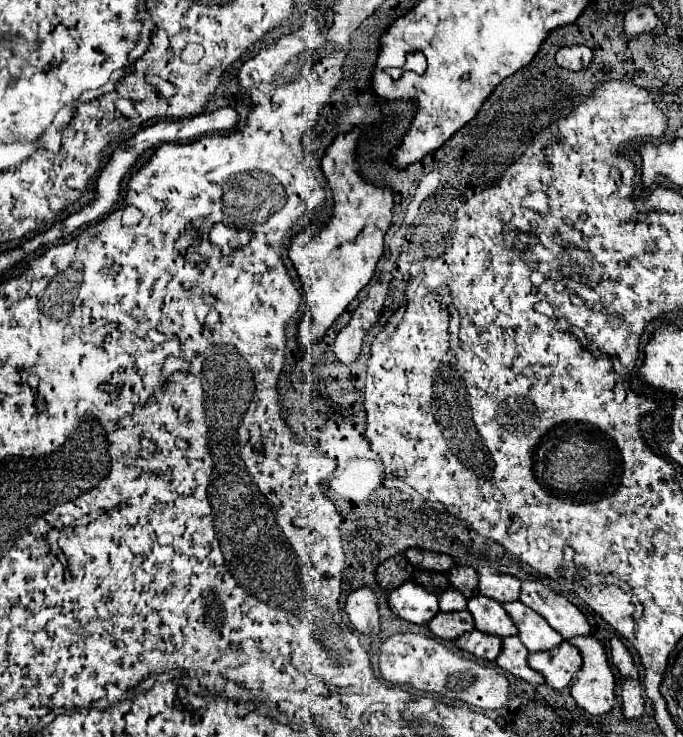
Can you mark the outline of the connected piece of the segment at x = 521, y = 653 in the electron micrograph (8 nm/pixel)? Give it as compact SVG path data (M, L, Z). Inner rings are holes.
M509 636L503 638L503 652L499 654L499 658L495 660L499 668L511 672L513 676L527 680L531 684L543 684L543 676L539 676L539 672L531 670L527 664L527 648L523 648L523 642L517 636Z

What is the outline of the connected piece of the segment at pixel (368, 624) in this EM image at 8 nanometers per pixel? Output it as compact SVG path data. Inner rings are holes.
M361 586L353 590L347 596L345 610L349 614L351 624L363 632L363 634L377 634L379 632L379 604L377 604L377 594L369 586Z

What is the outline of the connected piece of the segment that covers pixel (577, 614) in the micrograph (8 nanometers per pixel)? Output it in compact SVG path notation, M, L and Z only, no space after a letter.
M523 582L519 600L537 614L541 614L551 624L551 628L555 628L565 640L593 634L593 626L589 624L585 614L565 596L555 594L541 582Z

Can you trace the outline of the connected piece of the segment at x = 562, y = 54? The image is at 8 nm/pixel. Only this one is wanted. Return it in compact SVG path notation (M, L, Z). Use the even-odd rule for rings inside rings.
M565 46L565 48L559 48L555 60L561 68L577 72L577 70L585 70L591 66L593 52L587 46Z

